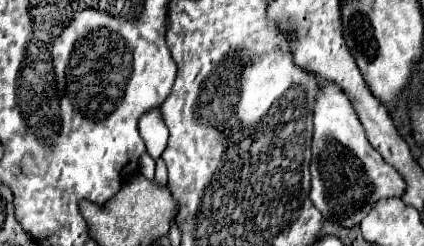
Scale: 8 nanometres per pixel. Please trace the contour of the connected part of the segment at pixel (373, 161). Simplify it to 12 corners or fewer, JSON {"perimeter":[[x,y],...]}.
{"perimeter":[[332,82],[316,98],[310,200],[358,226],[400,198],[402,176],[366,140]]}

